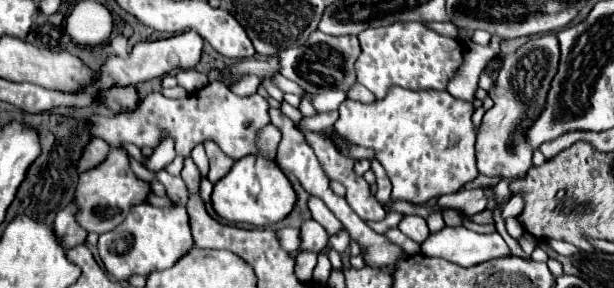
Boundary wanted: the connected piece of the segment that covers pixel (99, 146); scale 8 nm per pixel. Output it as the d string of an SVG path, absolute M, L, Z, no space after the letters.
M92 138L92 140L86 144L86 148L82 150L82 156L80 156L80 160L78 160L76 170L78 170L78 172L86 172L86 170L90 170L94 164L100 164L100 162L106 158L106 152L108 152L108 150L110 150L110 146L108 146L104 140Z

